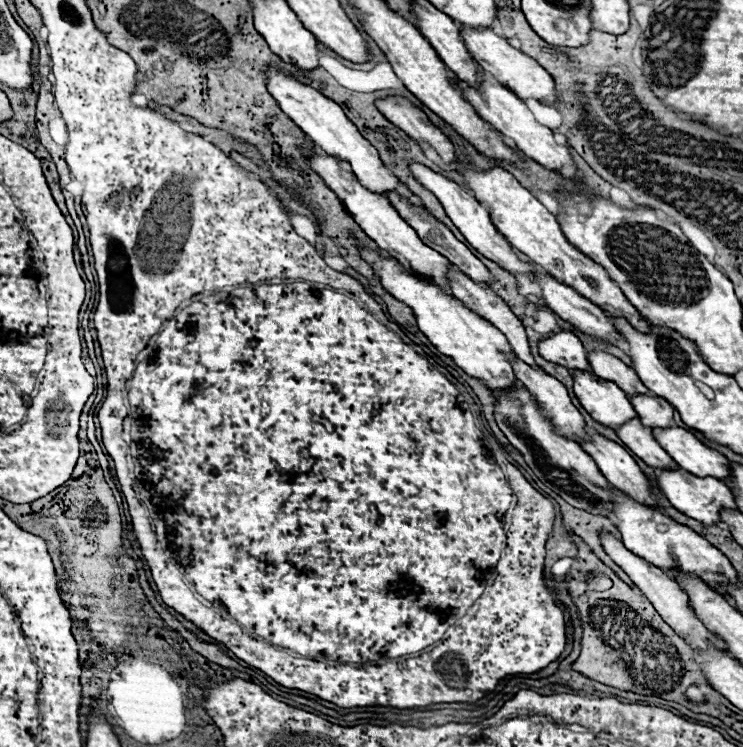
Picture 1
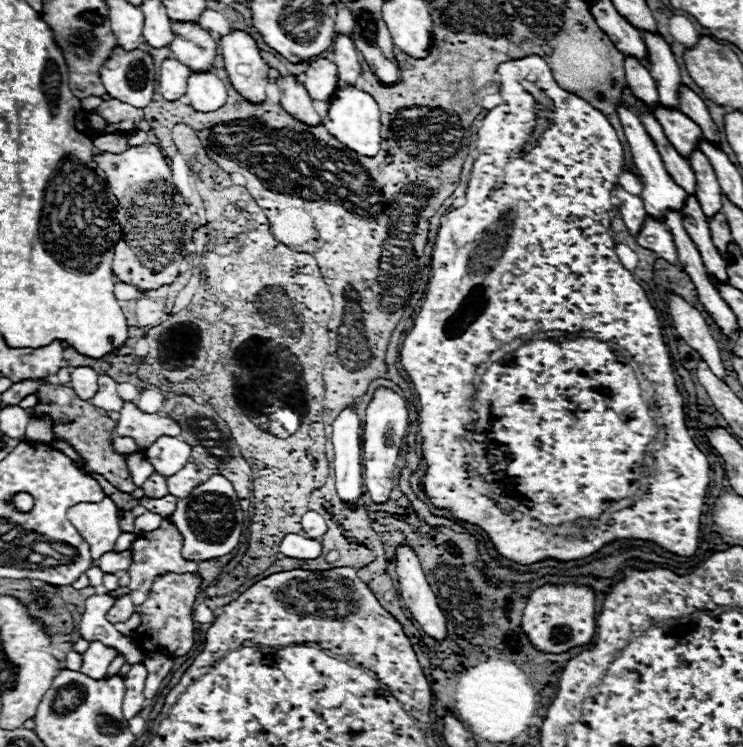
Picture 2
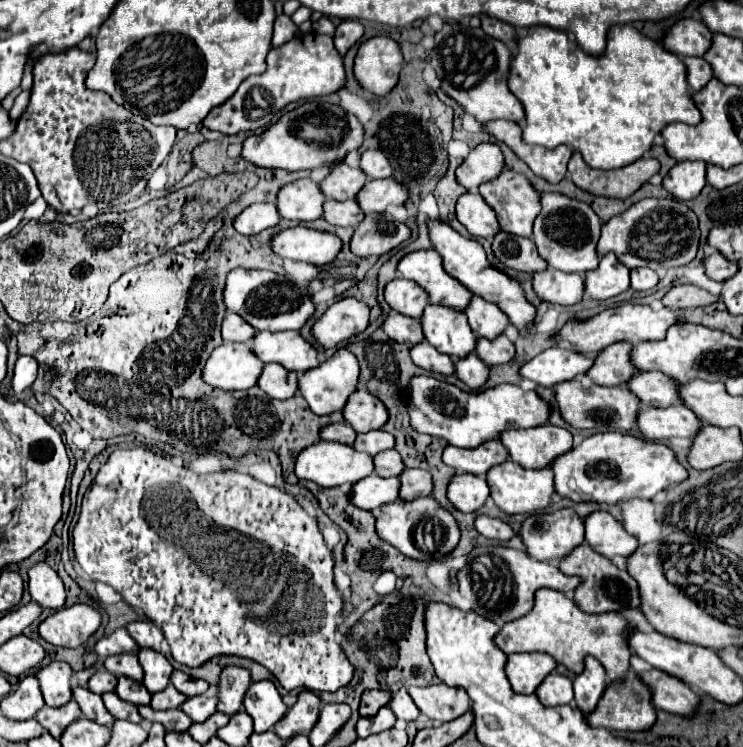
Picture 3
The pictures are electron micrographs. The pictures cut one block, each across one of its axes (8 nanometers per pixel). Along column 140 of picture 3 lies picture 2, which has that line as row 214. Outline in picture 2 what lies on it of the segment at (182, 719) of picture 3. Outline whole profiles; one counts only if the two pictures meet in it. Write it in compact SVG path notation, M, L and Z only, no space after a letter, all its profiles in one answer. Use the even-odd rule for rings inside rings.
M692 152L690 160L692 170L696 172L696 198L708 218L714 218L722 210L722 190L718 186L716 174L710 166L710 160L700 152Z

